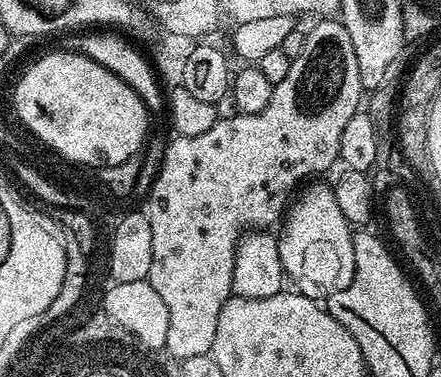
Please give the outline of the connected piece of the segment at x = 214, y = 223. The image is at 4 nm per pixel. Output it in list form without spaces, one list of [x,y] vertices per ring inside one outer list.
[[[326,17],[315,23],[318,24],[311,31],[309,29],[305,32],[305,47],[298,57],[290,61],[290,68],[288,74],[284,76],[284,81],[274,85],[272,101],[268,101],[266,109],[260,109],[260,113],[255,115],[234,113],[231,114],[231,119],[220,117],[216,121],[216,125],[212,125],[212,129],[208,129],[208,133],[200,133],[197,137],[179,135],[167,142],[166,156],[162,162],[160,173],[153,176],[152,183],[154,184],[150,187],[150,200],[146,205],[144,204],[144,214],[152,225],[152,269],[148,282],[152,285],[152,289],[156,289],[156,293],[160,293],[160,298],[168,308],[168,341],[164,351],[174,360],[181,361],[188,357],[200,357],[213,352],[216,321],[220,321],[220,309],[224,309],[224,305],[232,297],[234,251],[238,248],[238,241],[242,238],[244,229],[270,229],[274,222],[277,224],[283,218],[299,184],[309,180],[310,174],[314,174],[312,175],[314,177],[321,176],[318,175],[321,171],[326,171],[333,163],[339,162],[340,136],[344,134],[344,125],[348,125],[348,121],[360,109],[360,104],[364,99],[364,88],[360,81],[360,65],[356,65],[356,53],[352,49],[352,37],[348,37],[348,29],[344,29],[341,21],[334,17]]]

